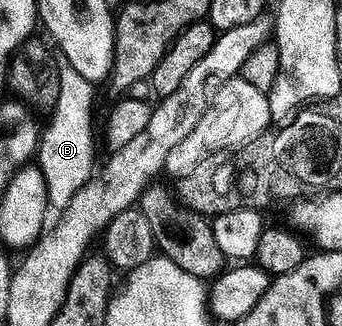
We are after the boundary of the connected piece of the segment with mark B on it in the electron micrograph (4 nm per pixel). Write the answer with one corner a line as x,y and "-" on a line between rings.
60,58
55,67
60,77
59,101
51,113
51,127
46,126
40,138
37,165
42,171
43,178
46,179
48,204
54,210
57,208
57,211
62,211
95,175
93,117
97,91
90,81
77,74
67,60

